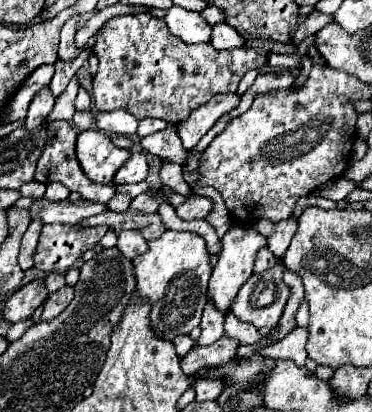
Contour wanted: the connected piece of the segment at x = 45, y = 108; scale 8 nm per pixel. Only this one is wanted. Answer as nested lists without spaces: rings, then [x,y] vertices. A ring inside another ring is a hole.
[[[49,87],[43,89],[43,93],[39,93],[39,97],[35,97],[35,101],[31,101],[29,113],[25,117],[27,131],[35,131],[47,123],[47,115],[51,113],[53,103],[55,103],[55,97],[51,95]]]

